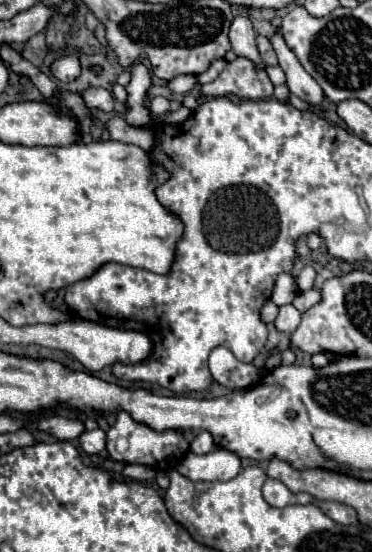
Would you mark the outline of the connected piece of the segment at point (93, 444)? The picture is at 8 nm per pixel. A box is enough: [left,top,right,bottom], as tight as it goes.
[80,427,106,455]

